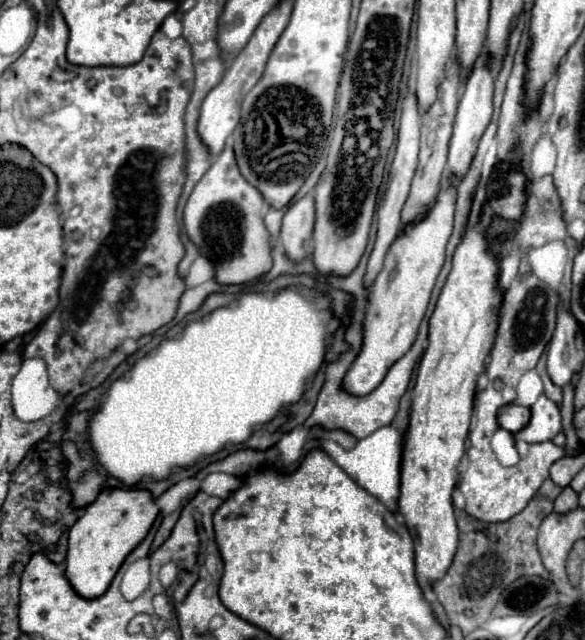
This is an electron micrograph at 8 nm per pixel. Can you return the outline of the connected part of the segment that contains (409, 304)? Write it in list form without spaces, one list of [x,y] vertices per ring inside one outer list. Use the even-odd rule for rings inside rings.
[[[447,179],[427,217],[411,227],[405,227],[399,239],[395,239],[391,245],[385,257],[385,267],[369,289],[361,351],[343,379],[343,389],[349,395],[369,395],[369,391],[373,391],[377,383],[385,379],[385,371],[389,371],[389,367],[413,345],[419,323],[427,311],[435,279],[445,261],[445,245],[453,231],[455,197],[455,185],[451,179]]]

